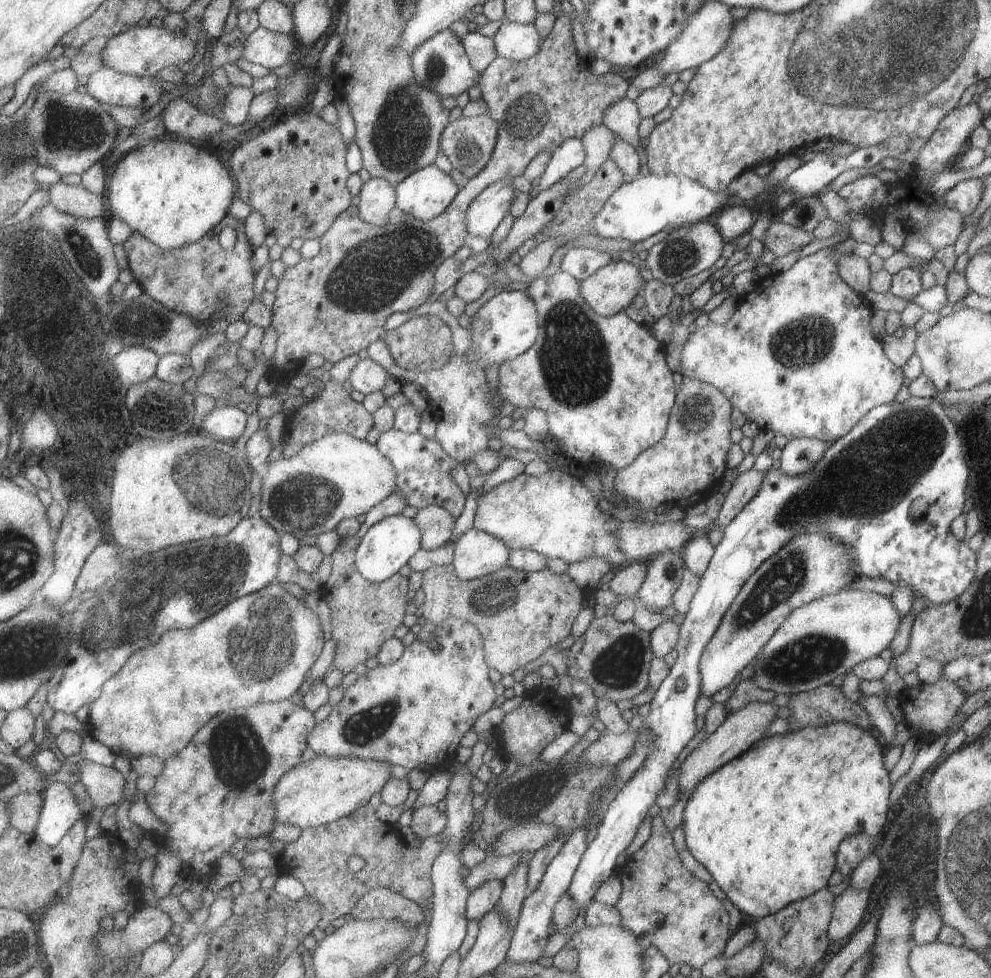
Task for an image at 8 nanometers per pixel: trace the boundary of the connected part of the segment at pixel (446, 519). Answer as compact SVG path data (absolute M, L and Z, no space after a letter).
M430 505L415 518L423 528L423 548L434 550L444 546L454 536L458 517L442 505Z

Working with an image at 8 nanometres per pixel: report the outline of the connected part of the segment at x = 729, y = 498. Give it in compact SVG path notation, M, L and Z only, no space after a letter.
M752 467L735 478L731 489L725 494L725 501L712 526L724 530L727 524L730 524L740 514L746 503L752 500L752 497L758 492L765 472L757 471L755 467Z

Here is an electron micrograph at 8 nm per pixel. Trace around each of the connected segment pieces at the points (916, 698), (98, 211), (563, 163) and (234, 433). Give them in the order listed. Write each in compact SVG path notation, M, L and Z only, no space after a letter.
M941 675L940 680L935 684L920 683L917 686L906 688L900 697L901 708L905 716L905 722L908 726L914 728L914 732L918 734L918 730L922 734L940 734L947 729L949 722L957 715L958 709L967 695L964 691L956 686L956 683L950 682L947 677Z
M58 183L44 189L49 190L50 202L64 212L86 218L111 217L111 212L106 210L104 198L89 191L83 184Z
M571 138L566 140L560 148L555 150L554 158L544 176L541 176L540 184L531 193L534 200L539 194L550 190L555 184L565 179L572 170L585 162L585 150L581 138Z
M222 403L202 422L198 422L197 429L204 430L222 441L233 443L240 436L246 436L244 432L248 428L248 422L250 416L242 407Z

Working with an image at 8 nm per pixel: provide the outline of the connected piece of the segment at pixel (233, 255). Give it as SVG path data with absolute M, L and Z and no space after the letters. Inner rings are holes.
M230 214L203 241L176 250L166 250L142 233L134 231L125 244L130 270L136 275L144 292L151 294L168 308L204 321L213 332L225 333L234 322L244 320L244 315L256 298L257 275L253 267L255 250L246 236L244 226L246 224L243 220ZM228 226L231 226L238 236L233 249L224 248L220 242L220 236ZM220 290L228 296L230 303L223 319L216 320L214 316L223 309L218 301Z

